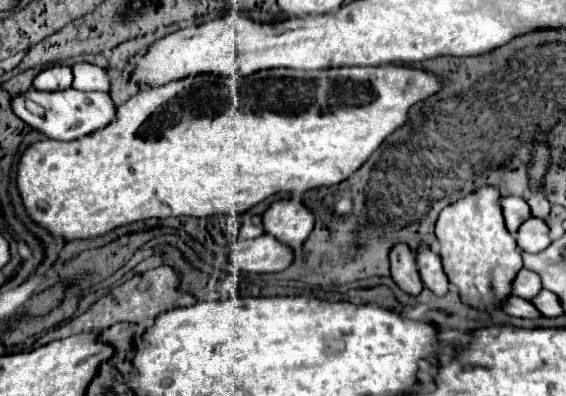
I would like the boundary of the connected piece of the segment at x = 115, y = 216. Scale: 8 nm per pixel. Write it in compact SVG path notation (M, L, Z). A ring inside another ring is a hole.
M357 66L357 68L329 68L329 70L263 70L257 74L251 74L249 78L217 78L211 74L201 74L193 78L183 78L181 82L171 82L169 86L161 86L157 90L141 90L133 98L129 98L125 104L117 108L117 118L107 124L105 128L87 134L85 138L71 140L71 142L59 142L59 140L41 140L25 148L17 162L17 190L21 196L21 202L27 210L27 216L45 228L51 236L61 238L65 244L71 240L87 240L87 238L97 238L105 236L107 232L147 220L147 218L169 218L169 216L193 216L193 218L209 218L209 216L239 216L247 212L249 208L257 206L265 198L273 194L287 192L291 196L303 194L313 188L321 186L335 186L349 178L353 172L357 172L369 156L383 144L387 136L391 136L395 130L403 128L409 122L409 110L411 106L425 102L427 98L435 96L447 82L443 78L437 78L433 72L425 72L419 68L405 68L405 66L381 66L381 68L367 68L367 66ZM161 116L179 116L177 124L173 128L161 130Z

